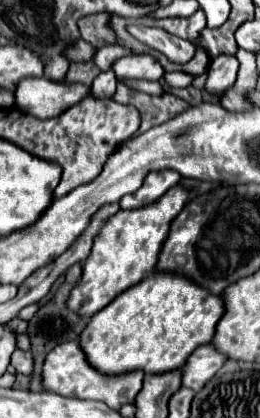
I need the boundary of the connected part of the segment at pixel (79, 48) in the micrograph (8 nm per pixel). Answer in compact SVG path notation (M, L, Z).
M80 38L76 44L68 46L68 48L64 50L64 54L66 54L70 63L84 62L84 60L90 60L90 58L92 58L94 48L92 48L90 44L86 44L86 42Z

